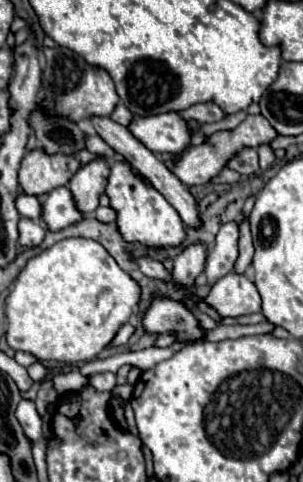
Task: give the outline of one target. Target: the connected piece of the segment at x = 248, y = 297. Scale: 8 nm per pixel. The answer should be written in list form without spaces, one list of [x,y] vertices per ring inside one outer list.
[[[229,272],[211,286],[205,304],[217,310],[221,318],[237,318],[261,310],[261,298],[255,284],[249,282],[247,276],[235,272]]]

